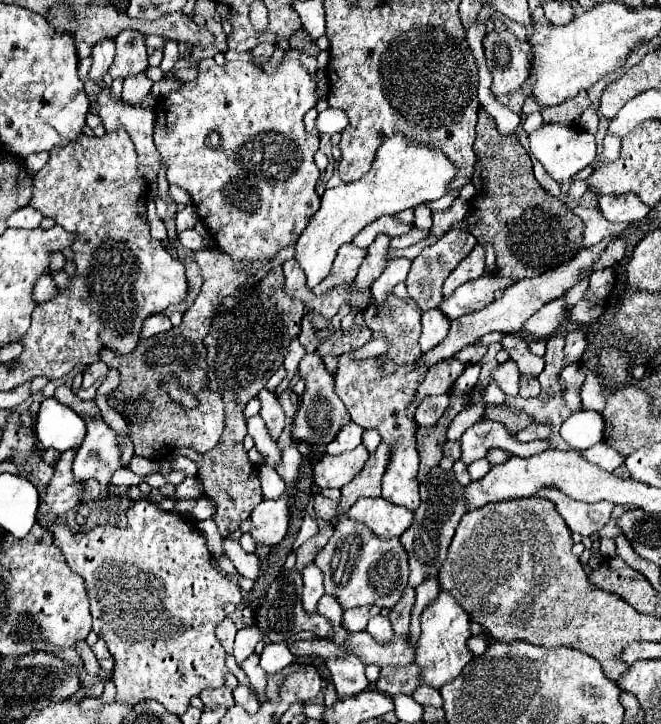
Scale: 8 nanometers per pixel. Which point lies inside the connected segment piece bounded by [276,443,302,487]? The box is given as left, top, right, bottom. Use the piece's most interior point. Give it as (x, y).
(291, 458)

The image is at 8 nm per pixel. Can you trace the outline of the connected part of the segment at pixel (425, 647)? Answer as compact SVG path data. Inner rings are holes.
M440 591L436 601L422 613L422 635L418 639L414 659L414 663L420 667L422 685L440 689L442 685L450 683L462 673L462 669L474 659L474 655L466 647L468 637L470 637L470 619L466 611L454 601L450 593Z

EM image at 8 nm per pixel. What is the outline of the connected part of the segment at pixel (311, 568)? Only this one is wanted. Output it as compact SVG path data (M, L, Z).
M310 563L302 571L304 579L304 591L302 591L302 605L304 611L316 613L316 603L324 595L324 585L322 585L322 571L316 567L316 563Z

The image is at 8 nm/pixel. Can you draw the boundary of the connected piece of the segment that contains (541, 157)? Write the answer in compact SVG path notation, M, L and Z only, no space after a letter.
M544 123L536 131L530 133L530 153L544 165L548 175L552 179L560 181L572 181L574 175L592 163L596 157L596 141L594 135L584 129L564 127L558 123Z

